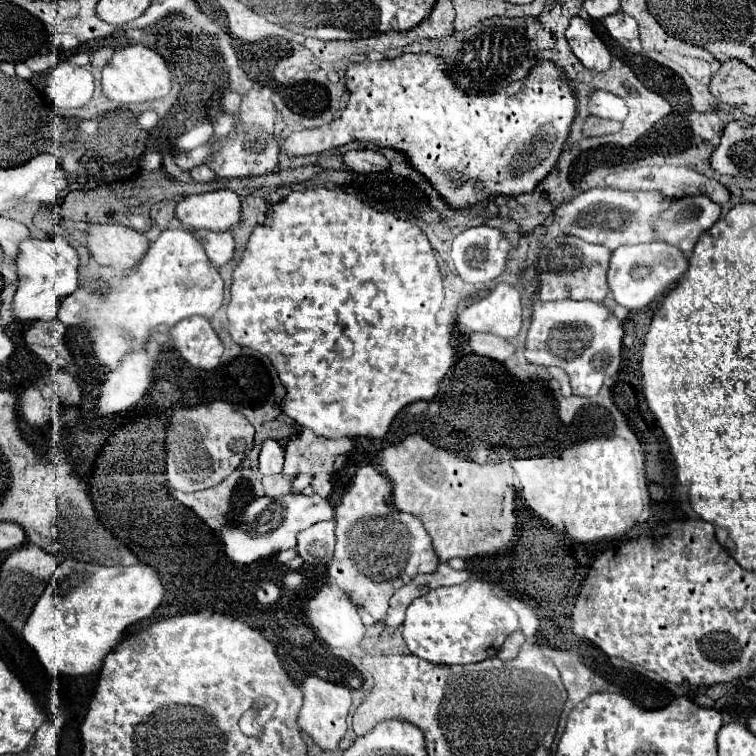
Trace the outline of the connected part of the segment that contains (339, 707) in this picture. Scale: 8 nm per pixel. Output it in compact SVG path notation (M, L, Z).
M306 675L302 681L302 693L304 693L304 705L298 717L302 731L308 737L312 737L318 747L326 751L334 751L340 739L346 735L346 717L348 717L350 703L352 703L350 689L328 681L324 675Z

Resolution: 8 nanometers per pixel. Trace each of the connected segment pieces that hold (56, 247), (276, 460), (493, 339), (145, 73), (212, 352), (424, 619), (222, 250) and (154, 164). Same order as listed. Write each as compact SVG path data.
M58 237L52 239L26 239L20 243L16 257L18 281L12 301L12 311L20 321L54 321L58 317L58 305L64 297L78 287L78 253L76 249Z
M266 439L260 449L260 473L276 475L284 465L284 447L276 439Z
M470 333L469 346L476 355L488 357L494 361L506 361L514 353L512 343L488 333Z
M128 45L114 53L114 57L102 69L102 91L108 99L116 103L146 103L162 99L168 95L172 83L172 73L166 61L152 49L144 45Z
M206 317L182 319L170 329L176 351L196 369L212 371L220 365L224 345Z
M466 581L452 587L438 587L410 603L402 623L404 643L412 655L430 663L464 665L494 657L504 639L518 629L516 613L498 599L484 581Z
M192 229L192 233L204 243L204 251L210 257L212 265L220 267L232 259L234 239L232 239L230 231L198 231L198 229Z
M148 151L148 153L144 153L142 155L142 159L140 159L140 167L144 169L144 171L154 171L154 169L158 169L162 165L162 155L160 153L156 153L156 151Z

